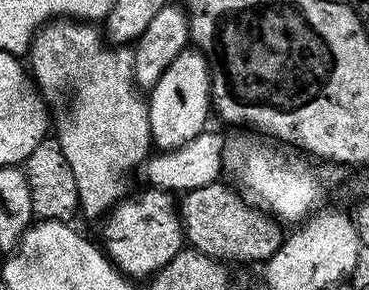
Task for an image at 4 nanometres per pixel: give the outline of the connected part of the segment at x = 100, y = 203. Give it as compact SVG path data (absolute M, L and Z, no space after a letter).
M55 19L43 25L30 43L28 65L45 100L58 101L62 89L70 89L70 102L58 113L56 140L68 159L68 167L72 167L72 175L76 175L78 208L83 214L109 214L127 196L122 176L132 172L138 164L139 168L152 153L154 136L150 126L150 106L134 79L134 52L130 47L112 47L97 24L77 19Z

